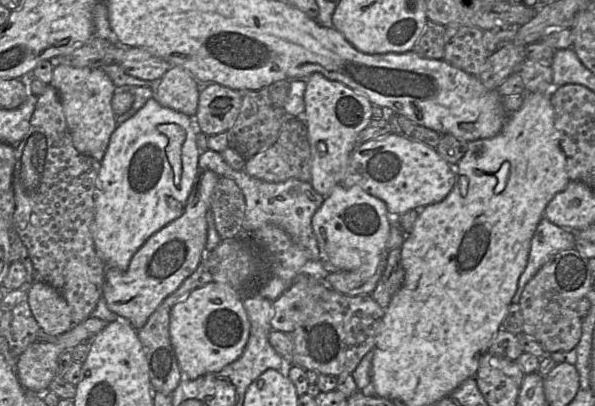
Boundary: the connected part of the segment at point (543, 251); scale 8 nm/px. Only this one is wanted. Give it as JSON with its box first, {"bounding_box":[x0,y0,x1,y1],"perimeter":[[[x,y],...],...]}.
{"bounding_box":[512,217,575,303],"perimeter":[[[543,217],[531,239],[527,265],[518,280],[517,290],[512,297],[512,303],[519,303],[526,284],[543,265],[560,251],[573,249],[575,246],[575,231],[561,228]]]}

